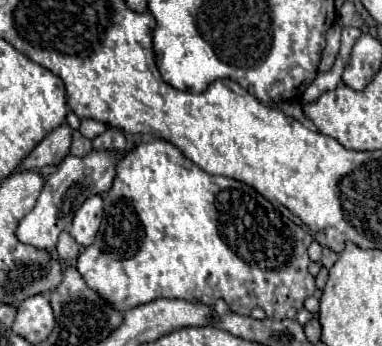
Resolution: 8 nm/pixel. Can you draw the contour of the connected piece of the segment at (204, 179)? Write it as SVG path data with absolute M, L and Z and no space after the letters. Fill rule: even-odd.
M160 139L138 143L118 163L116 171L118 175L104 201L100 231L94 243L84 247L76 263L86 285L116 311L124 313L160 297L206 305L224 299L238 315L250 315L254 307L262 307L270 319L294 319L304 307L304 299L314 295L314 277L308 273L312 261L306 253L312 235L304 227L284 219L262 195L258 205L258 191L254 187L202 171L176 145Z

